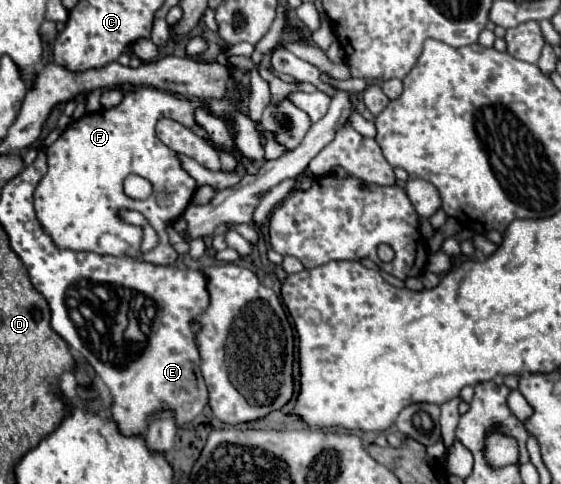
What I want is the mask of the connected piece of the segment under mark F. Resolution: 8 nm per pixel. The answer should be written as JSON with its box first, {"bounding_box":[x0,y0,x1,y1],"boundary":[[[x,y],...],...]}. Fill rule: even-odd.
{"bounding_box":[35,87,207,265],"boundary":[[[143,87],[127,93],[117,107],[87,113],[71,123],[51,145],[51,151],[47,149],[49,171],[35,191],[37,219],[53,237],[55,245],[61,249],[95,251],[101,255],[129,255],[155,265],[173,265],[177,253],[169,245],[167,225],[191,203],[195,181],[181,169],[177,153],[155,137],[155,125],[159,119],[169,117],[183,123],[199,137],[207,137],[193,119],[197,107],[203,107],[203,101],[179,99],[155,87]],[[131,173],[153,183],[149,199],[135,201],[123,193],[123,179]],[[119,209],[135,209],[147,217],[159,235],[155,249],[141,253],[143,229],[119,221],[115,215]]]}

